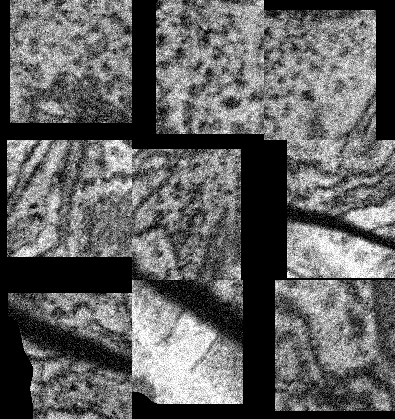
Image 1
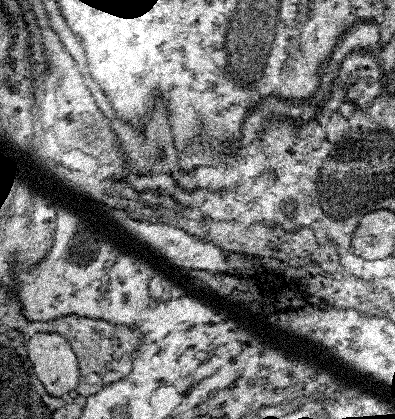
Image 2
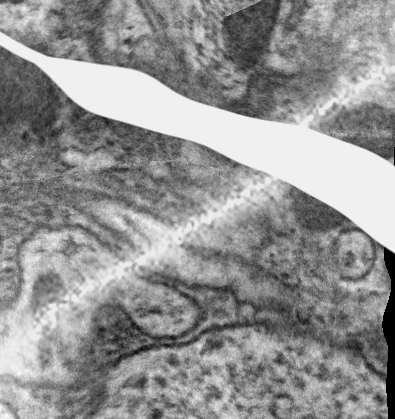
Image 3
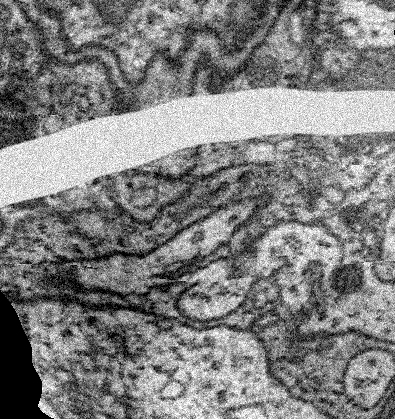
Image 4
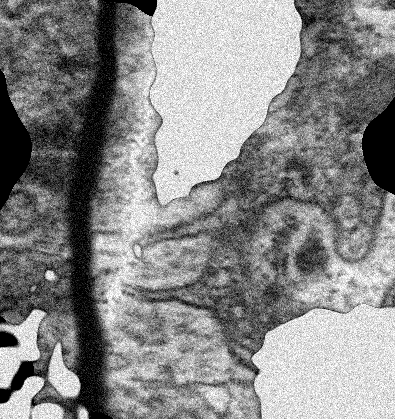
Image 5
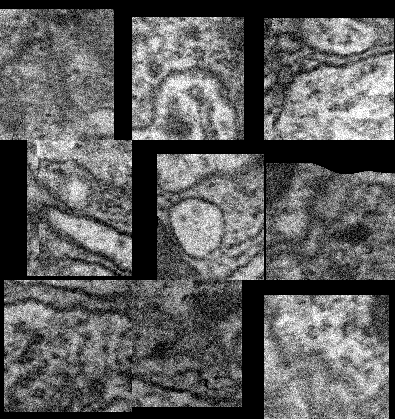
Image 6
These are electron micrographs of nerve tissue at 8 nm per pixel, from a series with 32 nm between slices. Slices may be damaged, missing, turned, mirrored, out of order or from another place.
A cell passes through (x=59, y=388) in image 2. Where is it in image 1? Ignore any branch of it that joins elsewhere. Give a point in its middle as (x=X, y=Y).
(x=195, y=331)

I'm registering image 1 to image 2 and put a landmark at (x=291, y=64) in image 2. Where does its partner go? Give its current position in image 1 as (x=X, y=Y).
(x=354, y=328)

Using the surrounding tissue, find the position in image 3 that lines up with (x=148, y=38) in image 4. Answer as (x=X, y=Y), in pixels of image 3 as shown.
(x=217, y=59)

